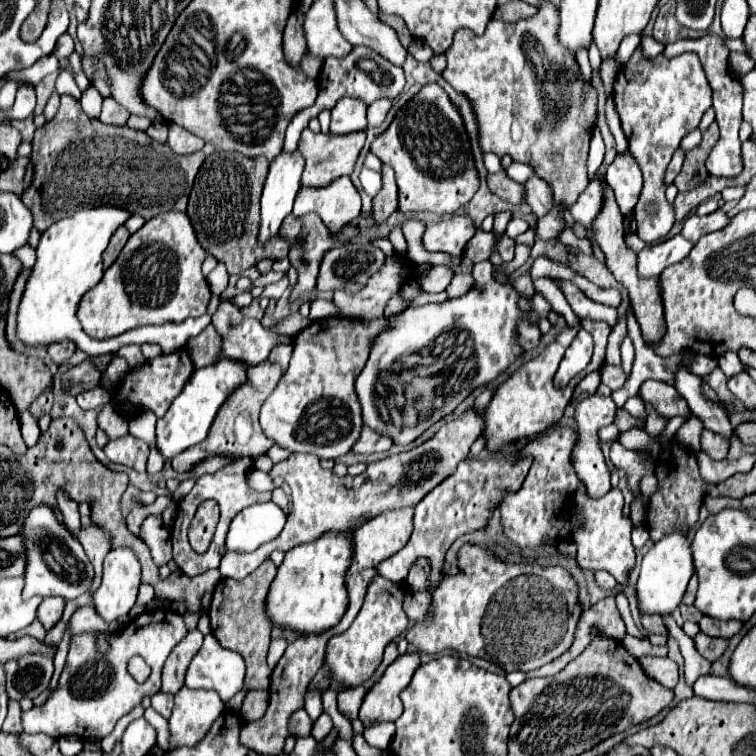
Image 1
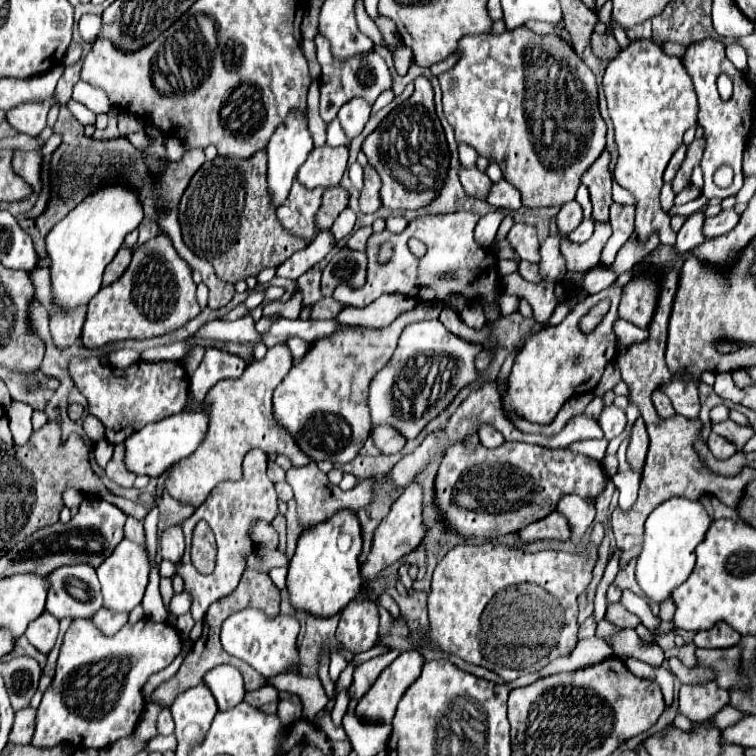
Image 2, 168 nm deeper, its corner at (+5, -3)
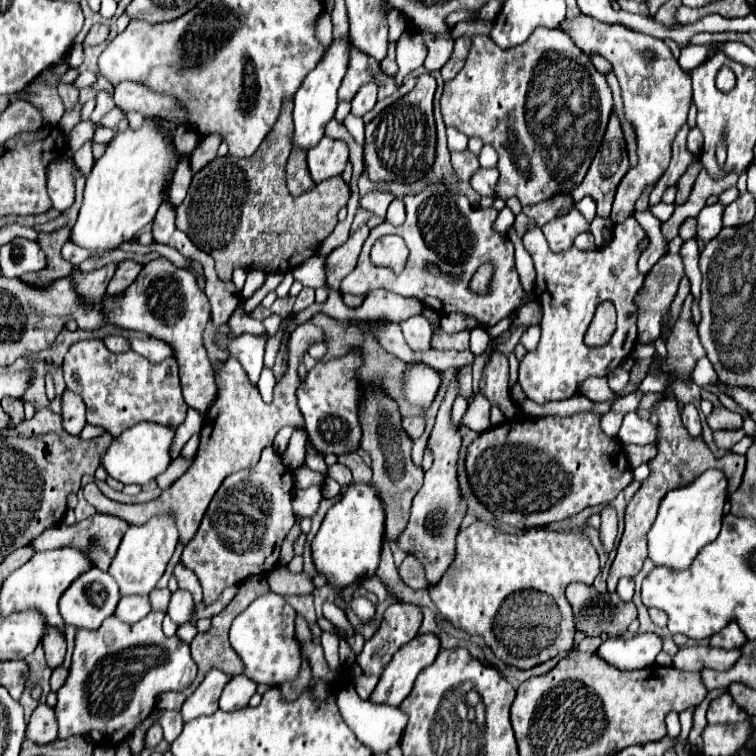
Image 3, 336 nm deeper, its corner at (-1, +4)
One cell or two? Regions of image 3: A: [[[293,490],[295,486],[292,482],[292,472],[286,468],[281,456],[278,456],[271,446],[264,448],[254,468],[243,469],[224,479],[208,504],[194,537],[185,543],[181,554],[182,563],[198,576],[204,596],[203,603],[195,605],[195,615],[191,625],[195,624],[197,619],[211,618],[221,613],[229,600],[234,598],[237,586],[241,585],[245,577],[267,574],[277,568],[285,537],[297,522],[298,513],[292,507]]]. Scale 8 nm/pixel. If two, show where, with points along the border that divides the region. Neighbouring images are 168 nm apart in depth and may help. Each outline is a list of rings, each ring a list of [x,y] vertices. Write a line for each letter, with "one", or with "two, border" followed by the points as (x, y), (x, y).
A: two, border (236, 587), (230, 586), (226, 588), (214, 602), (203, 604)

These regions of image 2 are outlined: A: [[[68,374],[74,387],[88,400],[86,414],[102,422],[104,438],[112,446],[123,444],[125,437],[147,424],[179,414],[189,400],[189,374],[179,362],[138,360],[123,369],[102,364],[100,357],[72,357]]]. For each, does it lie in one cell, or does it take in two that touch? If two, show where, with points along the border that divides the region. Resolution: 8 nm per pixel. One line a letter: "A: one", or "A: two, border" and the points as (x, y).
A: one

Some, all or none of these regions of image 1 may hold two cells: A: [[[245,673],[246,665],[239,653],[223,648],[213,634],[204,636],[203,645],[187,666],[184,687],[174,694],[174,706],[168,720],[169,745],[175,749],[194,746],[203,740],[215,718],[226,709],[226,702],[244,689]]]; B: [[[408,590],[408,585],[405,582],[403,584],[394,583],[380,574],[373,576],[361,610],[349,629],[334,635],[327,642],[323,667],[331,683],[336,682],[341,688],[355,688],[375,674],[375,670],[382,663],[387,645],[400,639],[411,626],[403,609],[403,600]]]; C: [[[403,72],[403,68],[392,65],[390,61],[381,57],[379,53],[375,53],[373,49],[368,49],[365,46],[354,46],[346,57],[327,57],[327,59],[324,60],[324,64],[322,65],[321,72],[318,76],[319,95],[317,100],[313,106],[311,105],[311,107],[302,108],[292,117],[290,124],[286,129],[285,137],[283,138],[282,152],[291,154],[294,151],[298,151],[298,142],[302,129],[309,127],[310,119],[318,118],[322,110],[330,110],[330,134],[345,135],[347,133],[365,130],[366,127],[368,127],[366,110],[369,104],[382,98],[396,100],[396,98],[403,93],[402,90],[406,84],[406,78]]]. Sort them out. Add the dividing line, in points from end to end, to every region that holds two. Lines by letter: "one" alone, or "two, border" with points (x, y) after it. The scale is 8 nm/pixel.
A: two, border (184, 686), (211, 689), (225, 702)
B: one
C: two, border (367, 106), (359, 98), (343, 96), (329, 109)

